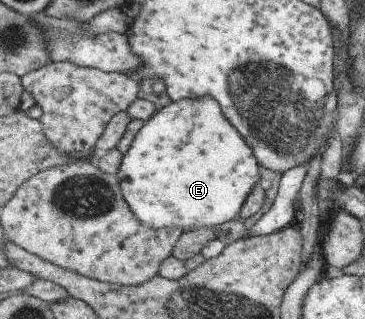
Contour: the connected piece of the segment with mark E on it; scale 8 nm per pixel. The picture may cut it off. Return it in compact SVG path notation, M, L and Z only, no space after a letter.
M204 96L169 101L160 108L145 122L116 175L121 181L124 197L142 223L157 230L174 226L187 232L214 228L240 216L255 185L263 180L260 165L251 144L224 113L220 102L212 96Z

